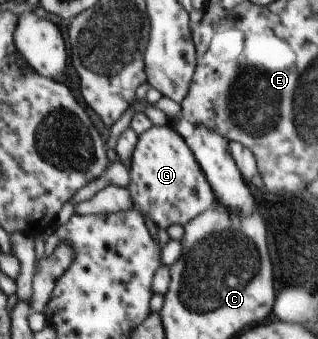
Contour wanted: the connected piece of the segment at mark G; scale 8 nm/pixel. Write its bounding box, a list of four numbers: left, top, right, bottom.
[126,124,217,229]

